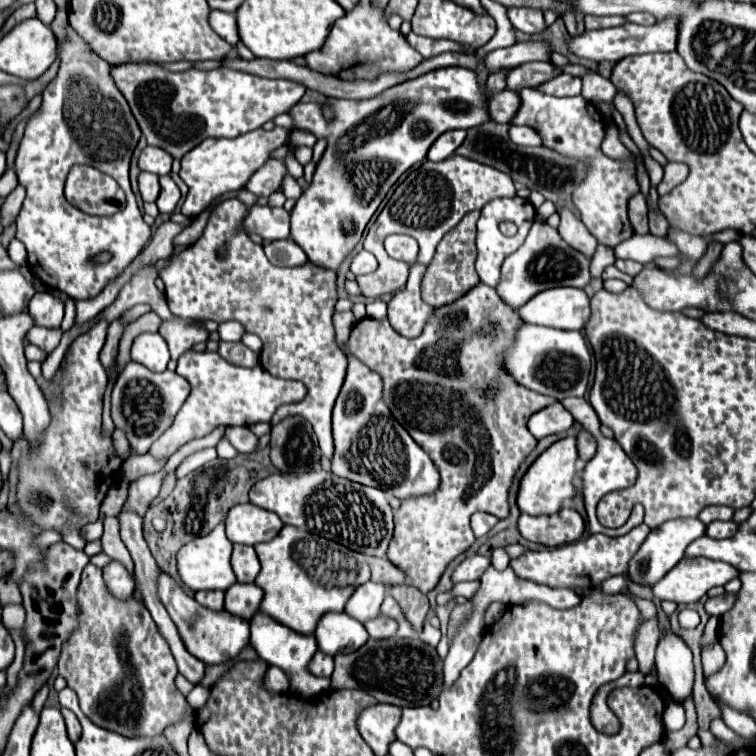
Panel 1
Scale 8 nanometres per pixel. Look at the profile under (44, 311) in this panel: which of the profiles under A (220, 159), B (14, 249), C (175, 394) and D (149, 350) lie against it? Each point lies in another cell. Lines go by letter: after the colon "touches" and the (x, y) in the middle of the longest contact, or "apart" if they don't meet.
A: apart
B: apart
C: apart
D: apart

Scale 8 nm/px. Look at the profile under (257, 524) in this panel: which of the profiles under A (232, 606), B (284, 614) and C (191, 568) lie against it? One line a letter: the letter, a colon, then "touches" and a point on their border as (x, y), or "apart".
A: apart
B: touches (272, 538)
C: touches (228, 538)

